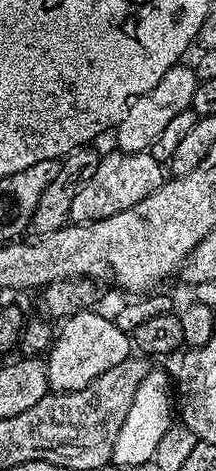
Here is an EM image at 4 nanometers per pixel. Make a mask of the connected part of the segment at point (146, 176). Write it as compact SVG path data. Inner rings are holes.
M149 151L124 155L103 154L96 165L96 173L87 177L79 187L76 197L72 197L70 223L95 223L104 217L116 217L116 213L124 213L124 209L132 209L132 205L140 205L144 197L156 193L164 182L163 164Z

